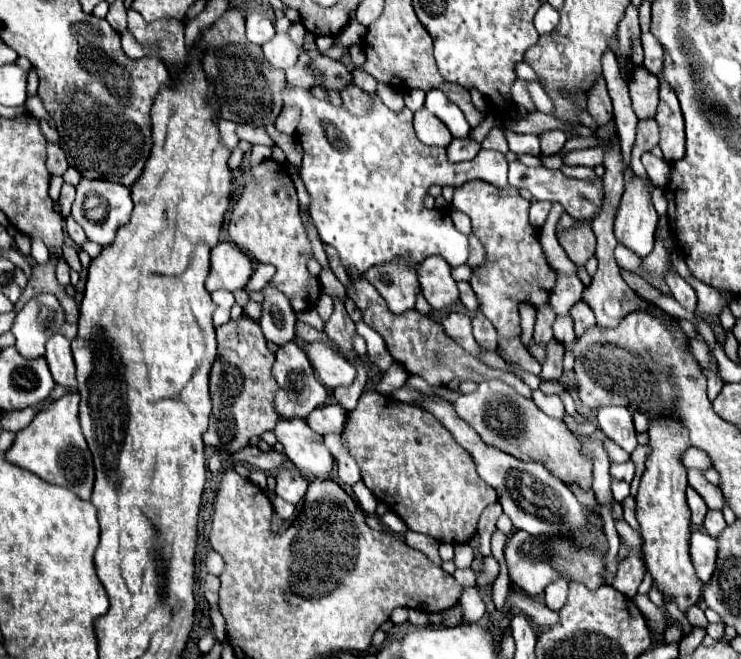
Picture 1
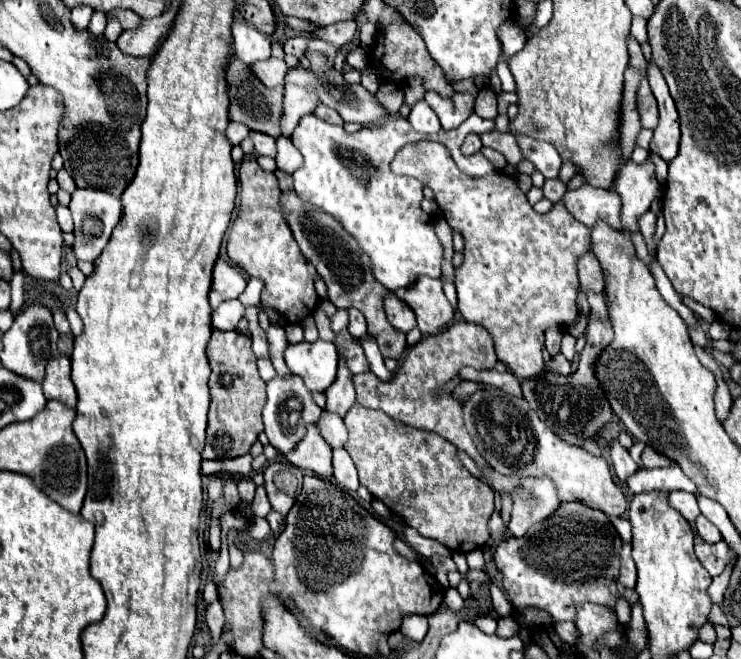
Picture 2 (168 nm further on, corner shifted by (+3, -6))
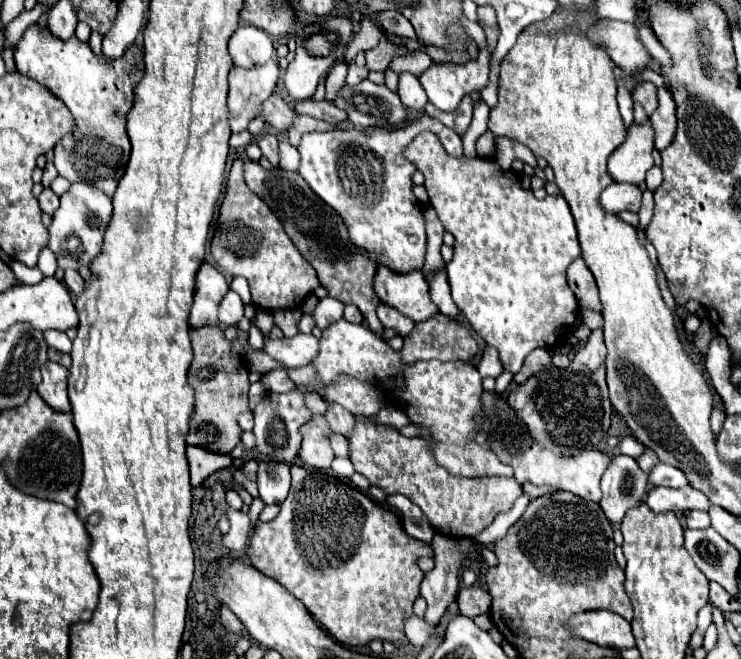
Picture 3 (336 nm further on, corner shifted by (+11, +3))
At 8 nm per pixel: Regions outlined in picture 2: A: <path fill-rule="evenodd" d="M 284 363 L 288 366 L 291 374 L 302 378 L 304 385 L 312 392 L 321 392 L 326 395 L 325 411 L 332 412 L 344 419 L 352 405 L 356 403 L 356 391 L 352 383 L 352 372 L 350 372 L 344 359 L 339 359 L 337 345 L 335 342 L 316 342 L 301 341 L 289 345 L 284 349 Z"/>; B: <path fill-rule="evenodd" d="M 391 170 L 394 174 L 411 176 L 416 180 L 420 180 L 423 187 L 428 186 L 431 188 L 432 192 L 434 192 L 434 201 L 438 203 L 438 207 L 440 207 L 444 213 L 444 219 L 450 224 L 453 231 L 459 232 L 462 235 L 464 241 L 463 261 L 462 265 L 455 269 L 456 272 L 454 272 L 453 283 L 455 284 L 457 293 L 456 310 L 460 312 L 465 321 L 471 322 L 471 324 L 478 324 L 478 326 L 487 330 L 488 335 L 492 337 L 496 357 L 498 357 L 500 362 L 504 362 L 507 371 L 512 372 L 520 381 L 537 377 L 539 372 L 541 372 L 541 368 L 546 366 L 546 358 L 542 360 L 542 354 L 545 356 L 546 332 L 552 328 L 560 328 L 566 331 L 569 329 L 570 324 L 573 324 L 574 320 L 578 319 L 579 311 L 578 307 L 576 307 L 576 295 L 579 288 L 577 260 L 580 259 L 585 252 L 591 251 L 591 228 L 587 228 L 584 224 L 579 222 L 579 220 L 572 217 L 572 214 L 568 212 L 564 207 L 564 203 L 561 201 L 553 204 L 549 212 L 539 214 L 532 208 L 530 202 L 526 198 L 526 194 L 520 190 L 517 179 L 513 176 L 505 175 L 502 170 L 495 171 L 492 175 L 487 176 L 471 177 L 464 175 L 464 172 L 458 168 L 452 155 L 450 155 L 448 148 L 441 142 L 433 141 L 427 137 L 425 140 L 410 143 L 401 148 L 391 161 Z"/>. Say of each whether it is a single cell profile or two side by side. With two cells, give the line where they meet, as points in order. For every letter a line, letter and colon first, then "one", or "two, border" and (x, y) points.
A: two, border (339, 359), (335, 379), (325, 392)
B: one

